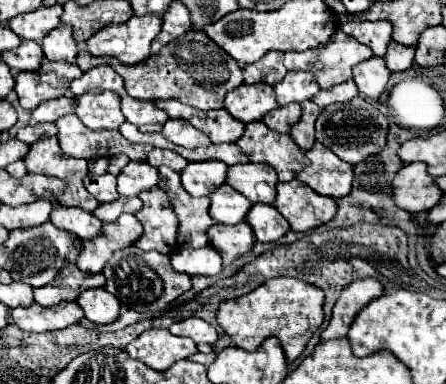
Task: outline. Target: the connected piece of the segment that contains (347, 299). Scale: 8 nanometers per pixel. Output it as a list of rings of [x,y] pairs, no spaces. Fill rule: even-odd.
[[[370,277],[358,279],[350,287],[346,287],[346,291],[342,291],[340,299],[334,305],[330,325],[326,327],[326,331],[322,331],[322,341],[344,339],[354,321],[354,315],[358,315],[358,311],[362,307],[366,307],[366,303],[370,303],[370,299],[378,299],[378,295],[382,295],[382,291],[384,289],[378,283],[378,279],[370,279]]]

